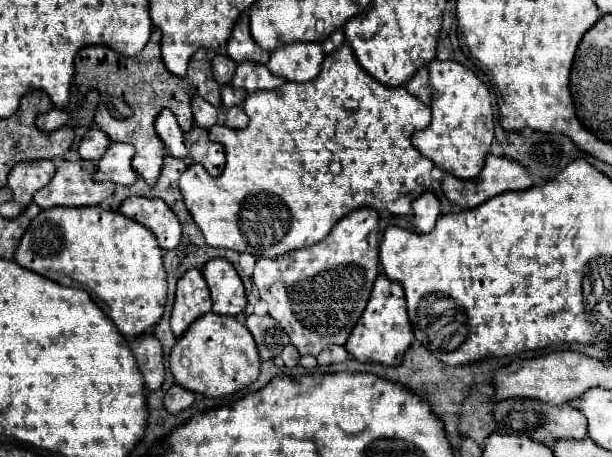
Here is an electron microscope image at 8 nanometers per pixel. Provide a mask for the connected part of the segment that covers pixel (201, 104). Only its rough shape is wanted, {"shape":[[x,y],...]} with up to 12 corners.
{"shape":[[193,98],[193,118],[199,128],[221,124],[221,108]]}

